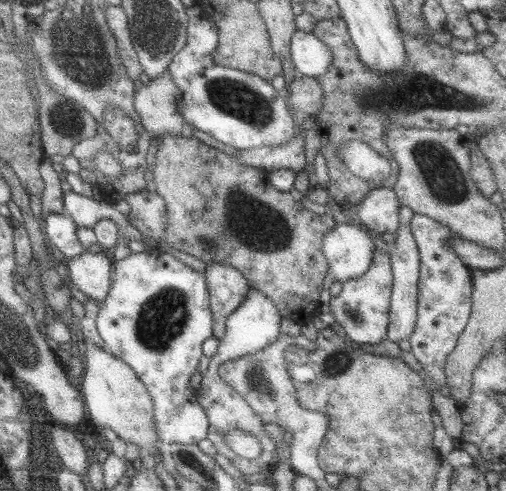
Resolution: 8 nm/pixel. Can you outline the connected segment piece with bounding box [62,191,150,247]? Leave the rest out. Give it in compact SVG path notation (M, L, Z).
M67 191L62 194L62 204L68 216L77 227L91 229L99 219L111 219L117 226L118 233L128 240L139 241L150 247L150 241L146 243L143 236L133 229L127 222L126 215L121 214L115 207L104 201L94 200L92 197L85 197Z

